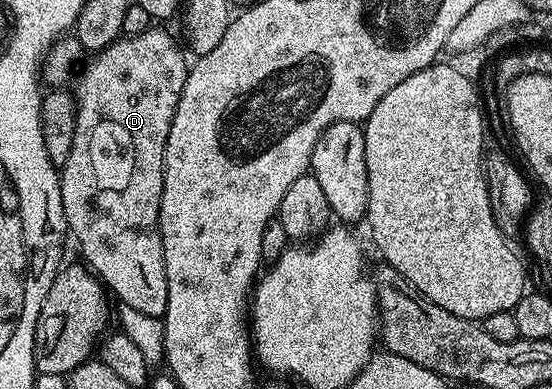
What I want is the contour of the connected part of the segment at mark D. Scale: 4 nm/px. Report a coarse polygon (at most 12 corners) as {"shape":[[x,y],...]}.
{"shape":[[122,35],[71,88],[59,175],[84,263],[164,317],[157,219],[191,64]]}

